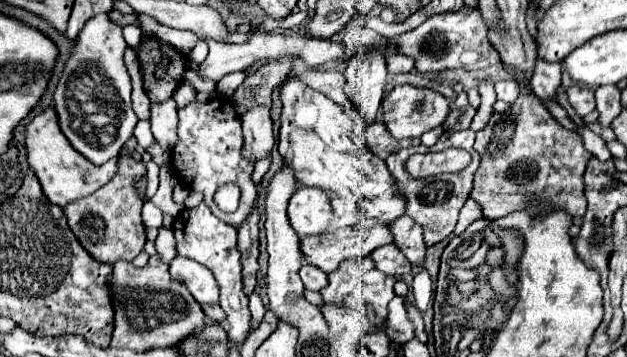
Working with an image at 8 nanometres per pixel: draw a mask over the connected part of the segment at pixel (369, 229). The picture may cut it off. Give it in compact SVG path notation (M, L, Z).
M367 218L349 230L337 230L337 232L327 232L327 234L319 234L319 236L305 236L305 238L301 238L301 250L309 264L313 264L329 274L329 272L337 270L343 260L365 258L375 248L379 248L383 244L391 244L391 242L393 242L393 232L389 230L389 226L383 226L383 222L375 222L373 218Z

